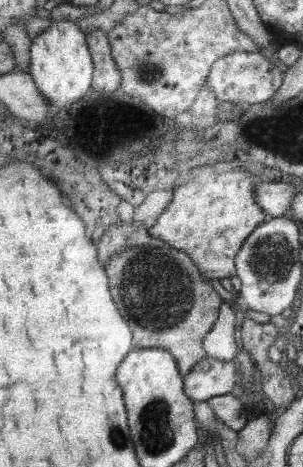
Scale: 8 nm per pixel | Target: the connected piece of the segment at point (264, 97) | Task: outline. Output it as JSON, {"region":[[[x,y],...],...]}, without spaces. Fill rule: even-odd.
{"region":[[[258,51],[253,53],[231,52],[224,60],[215,62],[209,69],[209,89],[213,91],[217,101],[229,101],[235,105],[235,110],[249,105],[265,103],[271,99],[271,96],[280,88],[283,80],[282,72],[273,66],[268,60],[265,60]]]}

